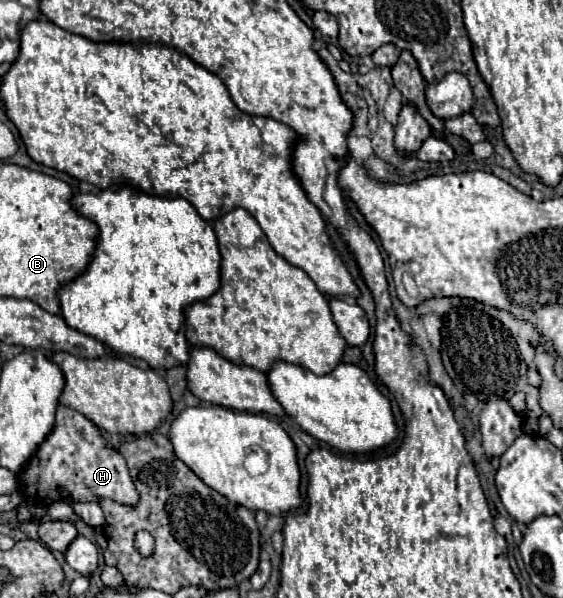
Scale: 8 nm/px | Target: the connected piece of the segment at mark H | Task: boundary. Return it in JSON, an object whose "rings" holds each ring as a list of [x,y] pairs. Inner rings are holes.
{"rings":[[[67,406],[57,408],[55,428],[19,472],[19,492],[29,504],[43,508],[59,500],[97,502],[111,498],[125,506],[139,502],[125,458],[115,448],[107,446],[107,440],[89,418]]]}

